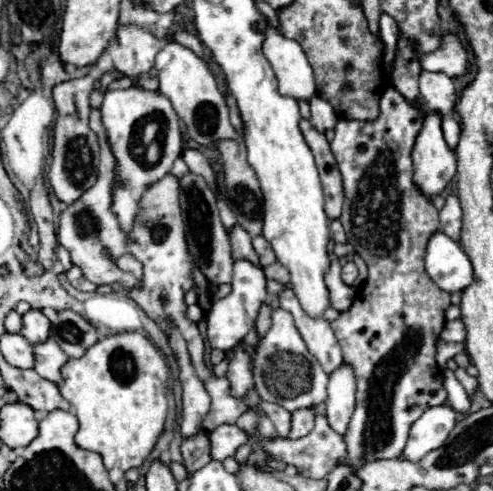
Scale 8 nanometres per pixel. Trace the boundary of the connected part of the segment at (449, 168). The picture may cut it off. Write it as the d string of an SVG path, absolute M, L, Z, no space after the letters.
M429 110L423 116L423 126L413 148L413 166L415 182L429 198L441 194L455 176L457 158L443 138L443 116L435 110Z

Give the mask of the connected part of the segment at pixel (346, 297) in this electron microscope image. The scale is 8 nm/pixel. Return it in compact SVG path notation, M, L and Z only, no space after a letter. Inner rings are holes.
M337 260L331 262L331 266L325 274L325 284L327 284L327 290L329 290L331 308L335 308L339 312L347 310L351 306L353 298L355 298L355 290L341 280L341 264Z

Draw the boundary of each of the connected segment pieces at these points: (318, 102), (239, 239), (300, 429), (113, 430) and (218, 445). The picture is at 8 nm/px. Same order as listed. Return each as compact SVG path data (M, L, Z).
M313 96L309 100L311 106L311 124L319 130L325 132L329 128L333 128L337 124L337 114L331 108L331 104L327 104L327 100L323 100L321 96Z
M239 224L233 226L229 232L229 240L231 240L231 250L233 250L233 260L247 260L261 268L259 256L251 244L251 236L247 234L247 230L243 230Z
M301 408L293 412L293 422L291 422L291 434L289 438L303 438L313 430L315 414L311 408Z
M123 332L105 336L95 342L81 358L71 358L61 368L63 382L59 384L61 396L71 404L73 414L79 418L79 432L75 444L101 454L105 468L119 466L121 470L139 468L157 444L167 418L167 378L169 370L161 352L139 332Z
M221 424L207 434L211 442L211 458L219 462L223 462L229 456L235 456L237 448L247 440L245 432L235 424Z

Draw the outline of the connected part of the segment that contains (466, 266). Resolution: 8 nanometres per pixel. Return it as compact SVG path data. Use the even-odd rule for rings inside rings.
M437 230L427 244L425 270L429 278L445 292L461 292L473 280L473 266L459 242Z

